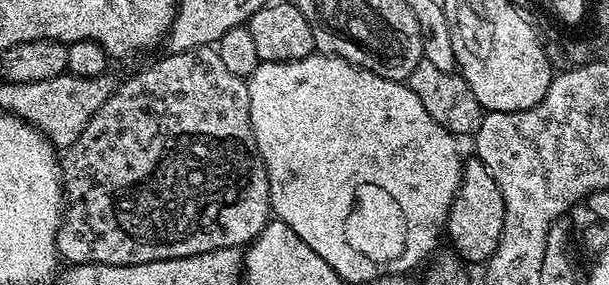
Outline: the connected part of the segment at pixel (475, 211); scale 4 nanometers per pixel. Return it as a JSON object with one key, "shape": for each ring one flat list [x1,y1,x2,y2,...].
{"shape":[[467,159,462,169,462,185,458,188,454,205,450,207,450,217,447,218,445,227,448,236,450,232,450,244,454,252,470,264,481,265,487,261,496,250,504,229,504,214,504,198,501,197,500,186,493,180,492,174,479,159]]}

